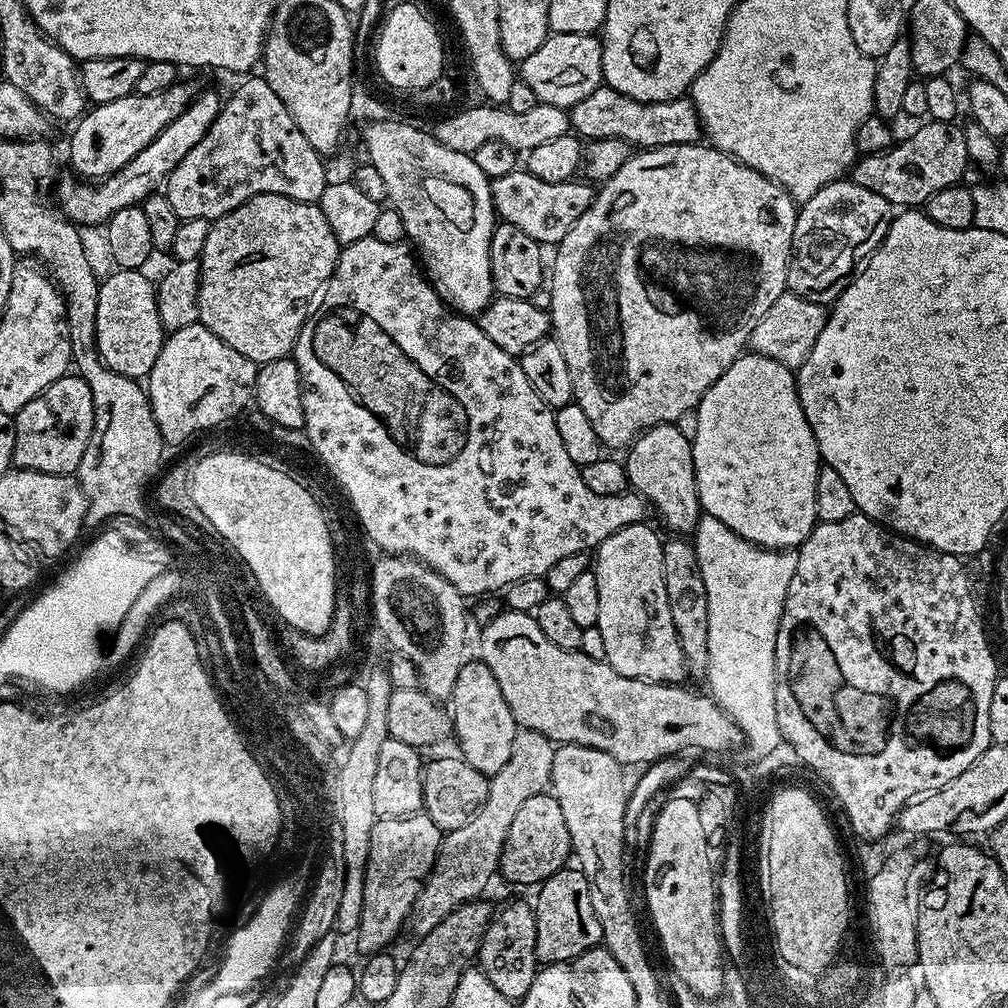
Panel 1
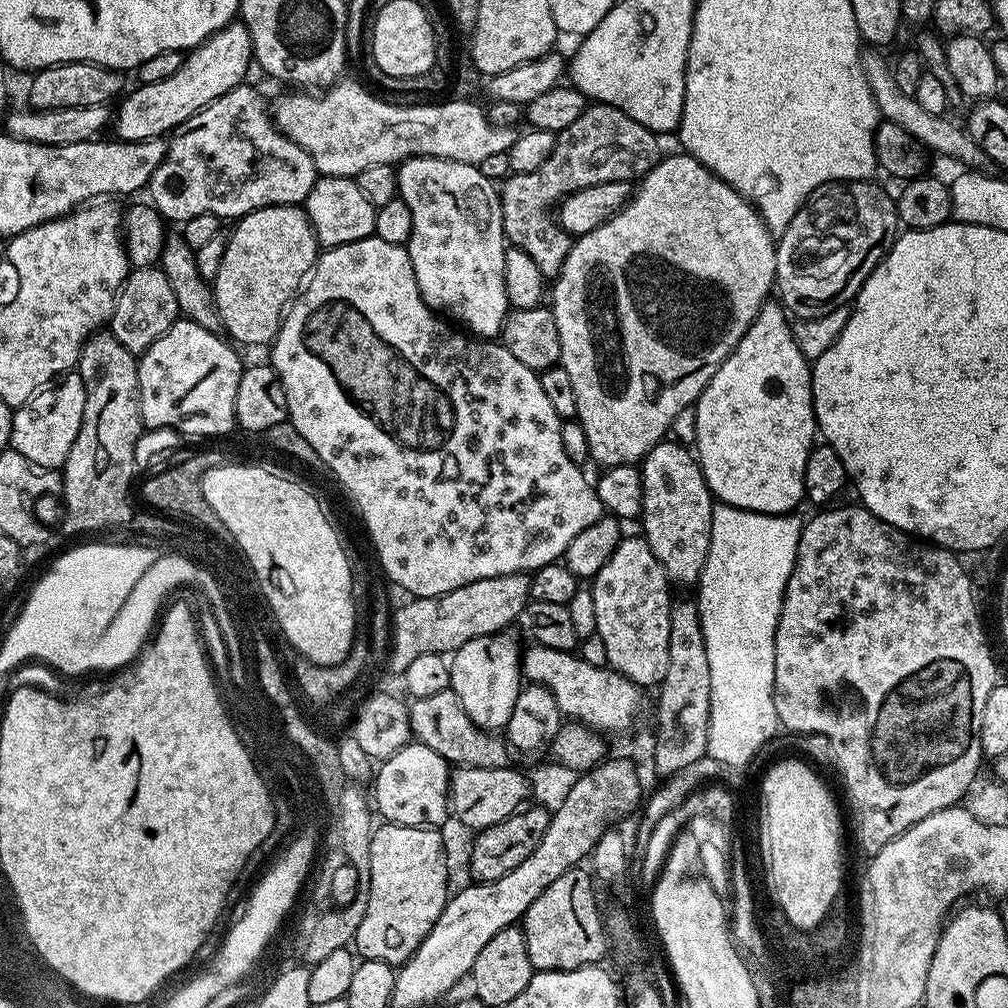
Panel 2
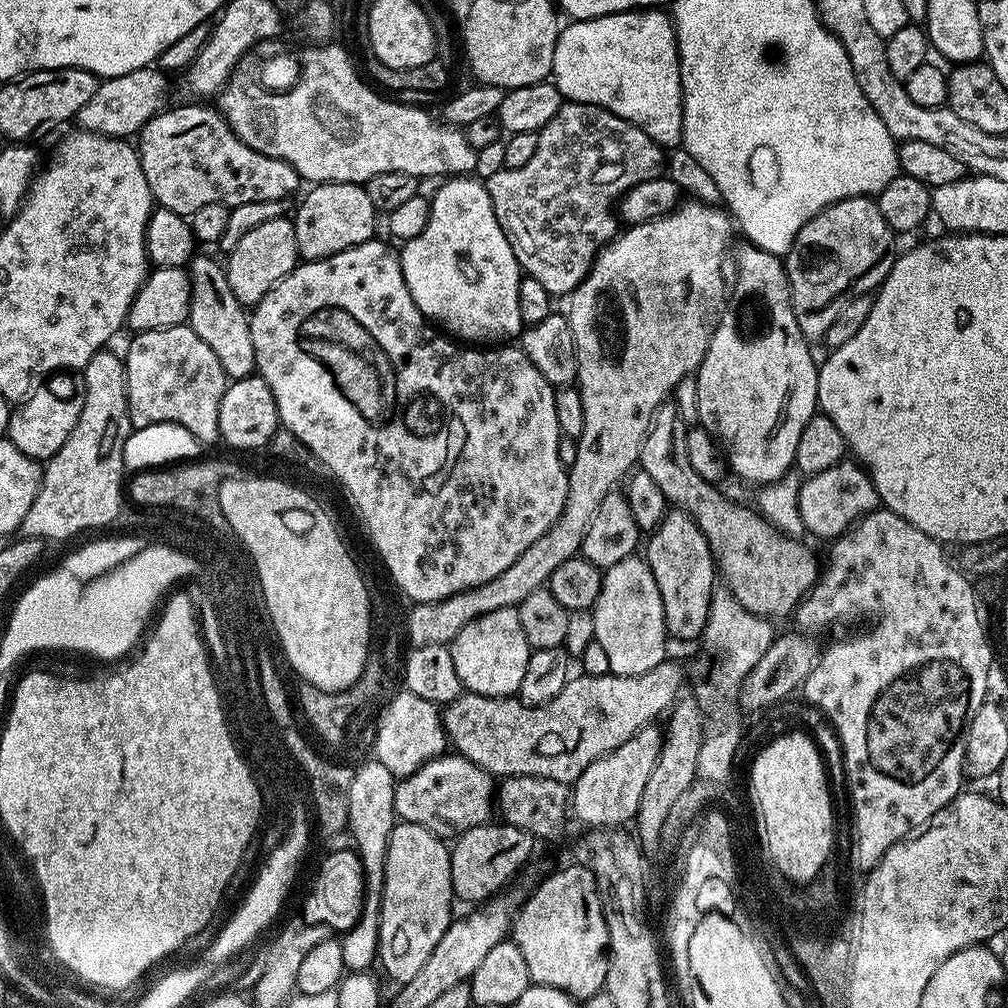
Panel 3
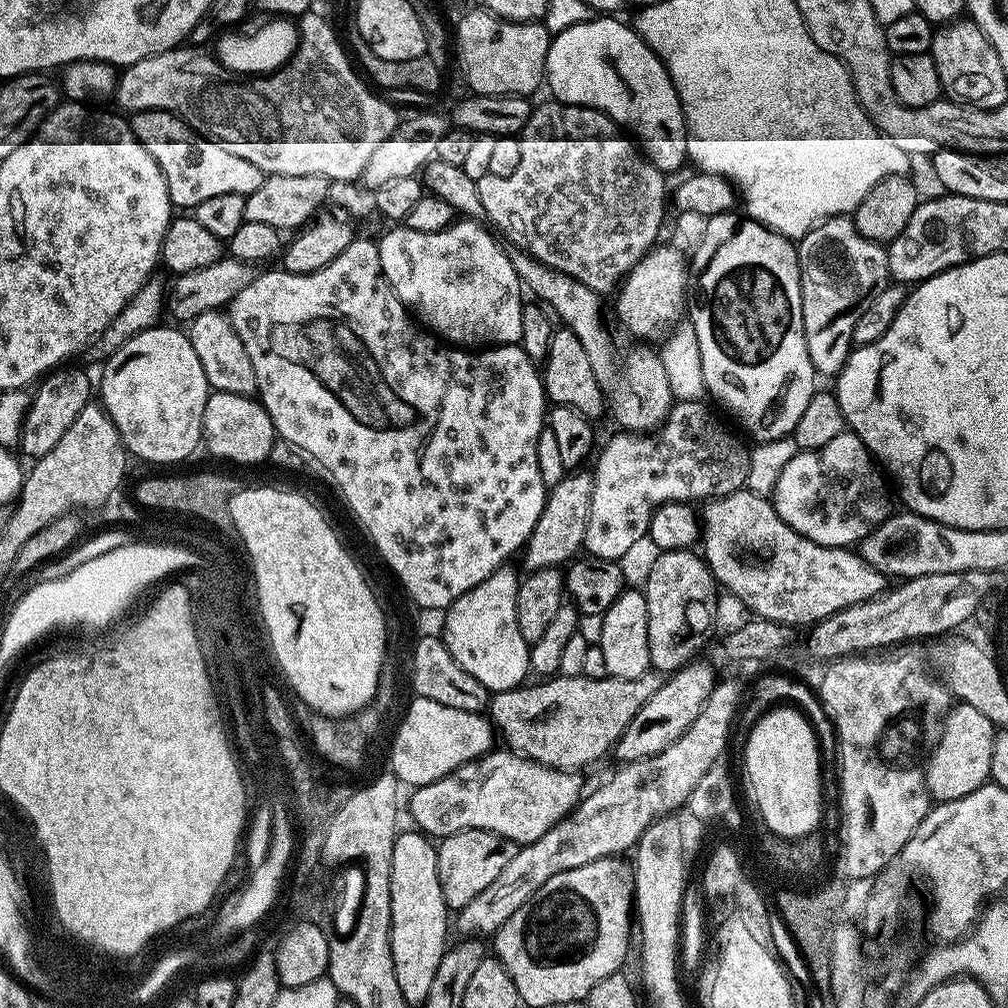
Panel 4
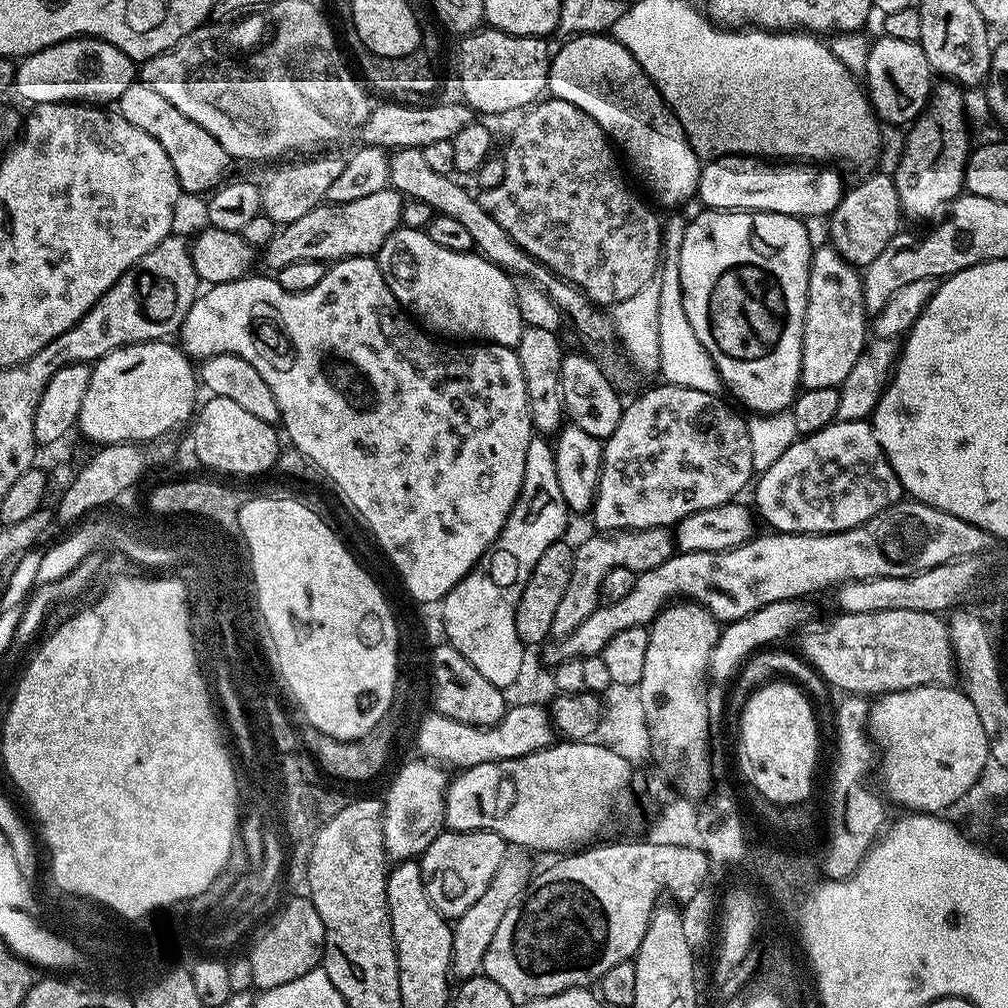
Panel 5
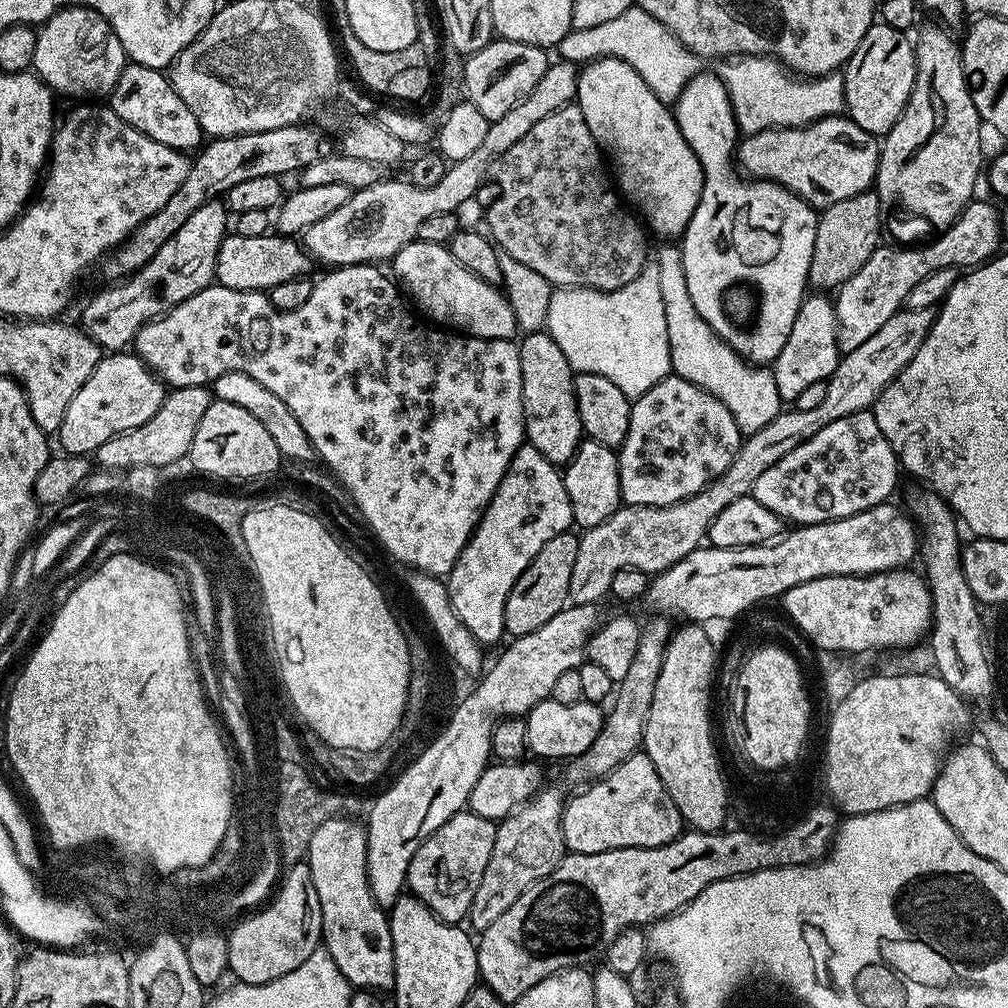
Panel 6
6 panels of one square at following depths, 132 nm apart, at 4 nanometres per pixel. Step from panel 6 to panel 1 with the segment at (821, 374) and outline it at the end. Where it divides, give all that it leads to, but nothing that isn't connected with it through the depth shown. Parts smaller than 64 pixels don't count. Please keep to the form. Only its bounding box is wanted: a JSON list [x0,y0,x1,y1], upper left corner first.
[787,178,894,305]

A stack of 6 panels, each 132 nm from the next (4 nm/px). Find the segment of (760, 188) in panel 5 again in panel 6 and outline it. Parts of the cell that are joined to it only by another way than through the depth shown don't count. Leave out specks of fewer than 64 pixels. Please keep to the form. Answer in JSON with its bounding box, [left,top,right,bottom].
[735,115,880,210]

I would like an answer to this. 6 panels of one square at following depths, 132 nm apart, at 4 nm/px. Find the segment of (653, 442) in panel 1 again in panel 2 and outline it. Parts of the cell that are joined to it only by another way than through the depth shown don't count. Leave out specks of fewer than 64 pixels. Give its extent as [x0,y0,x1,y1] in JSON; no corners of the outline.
[639,438,714,585]

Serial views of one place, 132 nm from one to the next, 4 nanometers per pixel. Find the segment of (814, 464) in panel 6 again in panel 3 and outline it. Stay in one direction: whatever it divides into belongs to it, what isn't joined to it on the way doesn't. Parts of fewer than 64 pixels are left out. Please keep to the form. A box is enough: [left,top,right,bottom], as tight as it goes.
[799,460,880,540]

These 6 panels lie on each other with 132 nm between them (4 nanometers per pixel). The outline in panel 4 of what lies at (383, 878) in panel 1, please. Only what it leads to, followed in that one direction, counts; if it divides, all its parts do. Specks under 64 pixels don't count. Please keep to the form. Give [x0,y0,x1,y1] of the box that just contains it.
[390,830,450,1006]

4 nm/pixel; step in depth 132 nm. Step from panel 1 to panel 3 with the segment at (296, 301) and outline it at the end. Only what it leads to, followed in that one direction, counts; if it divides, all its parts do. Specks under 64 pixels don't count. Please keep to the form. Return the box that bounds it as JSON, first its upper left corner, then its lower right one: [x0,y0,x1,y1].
[226,215,298,306]

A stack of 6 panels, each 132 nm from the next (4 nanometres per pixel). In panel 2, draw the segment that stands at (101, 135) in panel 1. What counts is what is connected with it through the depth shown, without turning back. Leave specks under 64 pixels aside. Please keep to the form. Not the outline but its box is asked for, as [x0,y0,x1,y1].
[114,22,253,140]

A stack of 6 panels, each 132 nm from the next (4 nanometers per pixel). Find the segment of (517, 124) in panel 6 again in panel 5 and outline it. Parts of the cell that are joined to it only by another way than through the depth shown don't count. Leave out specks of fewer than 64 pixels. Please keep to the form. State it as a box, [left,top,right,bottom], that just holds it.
[262,186,406,274]

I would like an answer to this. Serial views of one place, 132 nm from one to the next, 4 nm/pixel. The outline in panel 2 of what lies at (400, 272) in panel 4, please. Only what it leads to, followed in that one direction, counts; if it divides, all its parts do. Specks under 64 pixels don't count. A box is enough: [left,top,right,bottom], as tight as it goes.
[396,156,510,337]

